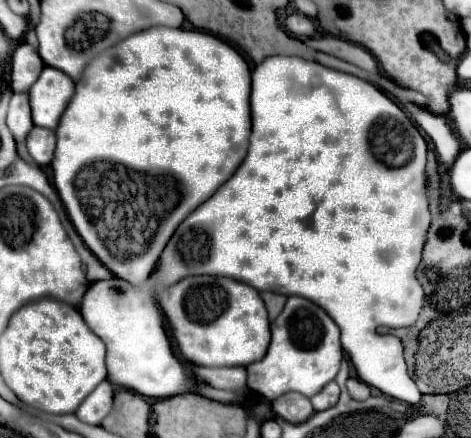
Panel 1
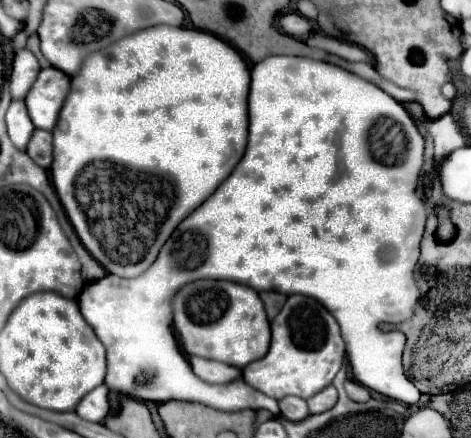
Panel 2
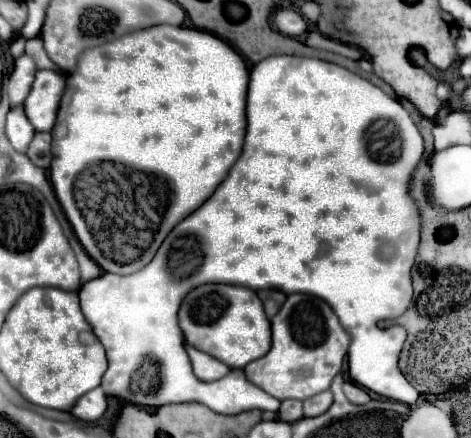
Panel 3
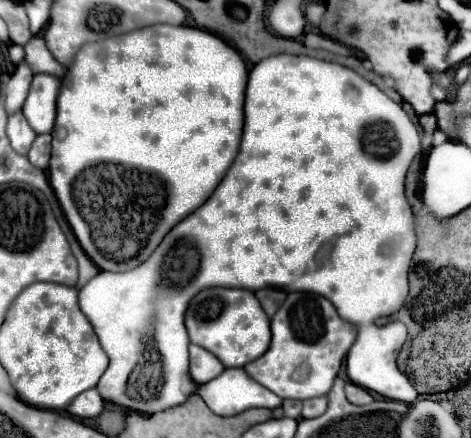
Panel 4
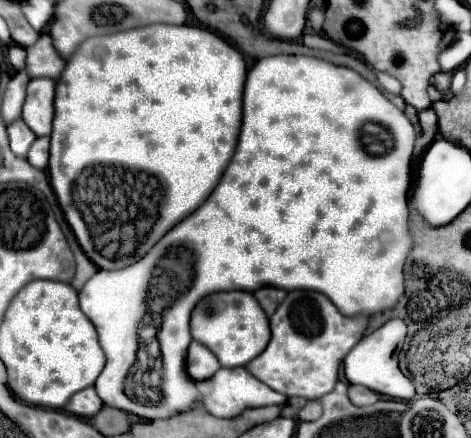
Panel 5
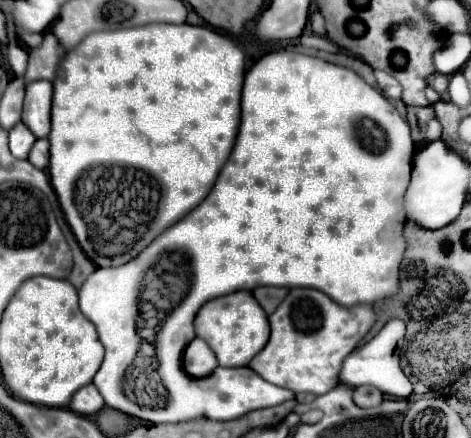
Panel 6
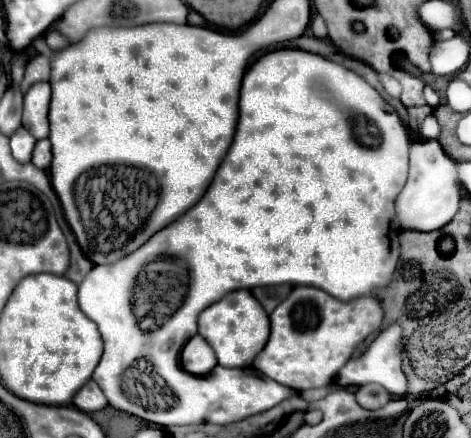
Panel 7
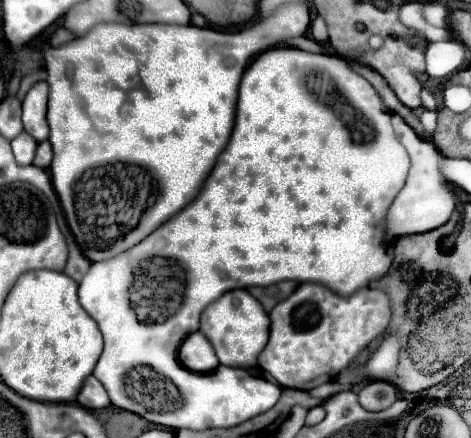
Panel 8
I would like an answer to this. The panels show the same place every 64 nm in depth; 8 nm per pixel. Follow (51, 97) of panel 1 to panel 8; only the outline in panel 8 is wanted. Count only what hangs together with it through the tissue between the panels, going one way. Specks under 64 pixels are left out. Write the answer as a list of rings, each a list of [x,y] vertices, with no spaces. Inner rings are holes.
[[[45,81],[36,82],[24,102],[22,102],[22,124],[24,130],[36,138],[38,142],[48,138],[48,122],[46,120],[47,103],[48,102],[48,84]]]

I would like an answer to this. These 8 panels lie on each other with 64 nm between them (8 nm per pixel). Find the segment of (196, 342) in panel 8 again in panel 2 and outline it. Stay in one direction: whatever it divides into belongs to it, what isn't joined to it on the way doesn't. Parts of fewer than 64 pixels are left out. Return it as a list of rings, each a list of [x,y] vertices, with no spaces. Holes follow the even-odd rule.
[[[190,356],[190,364],[192,364],[194,374],[208,384],[228,384],[228,382],[242,378],[242,370],[228,366],[228,364],[218,364],[212,360],[200,360],[196,356]]]

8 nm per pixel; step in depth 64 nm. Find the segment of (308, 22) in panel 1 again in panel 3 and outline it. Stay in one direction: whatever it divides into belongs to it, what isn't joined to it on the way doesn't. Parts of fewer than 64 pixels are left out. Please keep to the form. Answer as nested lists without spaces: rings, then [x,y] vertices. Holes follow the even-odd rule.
[[[278,8],[276,14],[274,14],[274,22],[276,22],[276,26],[278,26],[278,30],[282,34],[292,36],[292,38],[308,32],[306,20],[298,12],[294,12],[290,8]]]

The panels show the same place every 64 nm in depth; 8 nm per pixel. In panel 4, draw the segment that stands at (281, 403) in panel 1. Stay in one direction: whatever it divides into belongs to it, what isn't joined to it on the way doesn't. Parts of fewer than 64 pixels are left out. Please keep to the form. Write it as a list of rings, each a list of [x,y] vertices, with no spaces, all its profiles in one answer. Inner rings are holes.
[[[284,400],[282,402],[282,416],[284,418],[294,418],[300,420],[300,412],[302,412],[302,402],[300,400]]]

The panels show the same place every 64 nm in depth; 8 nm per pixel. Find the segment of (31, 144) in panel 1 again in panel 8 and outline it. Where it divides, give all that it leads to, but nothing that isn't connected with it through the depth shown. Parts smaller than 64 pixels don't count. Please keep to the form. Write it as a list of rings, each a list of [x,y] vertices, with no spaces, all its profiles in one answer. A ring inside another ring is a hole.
[[[44,140],[44,142],[40,142],[38,148],[36,148],[34,164],[36,164],[38,168],[48,168],[50,162],[52,162],[52,148],[50,148],[50,142]]]

